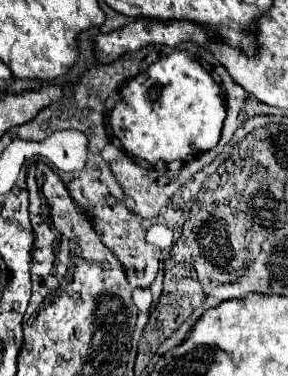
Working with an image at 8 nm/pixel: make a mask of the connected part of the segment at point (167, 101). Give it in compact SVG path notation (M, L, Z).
M173 51L171 55L153 63L147 71L133 77L121 89L121 101L111 111L109 123L113 127L113 135L121 141L125 153L135 159L143 159L155 165L159 159L163 161L193 161L201 153L213 149L221 139L221 129L225 121L225 103L221 97L221 85L211 77L197 59L193 59L187 51Z

